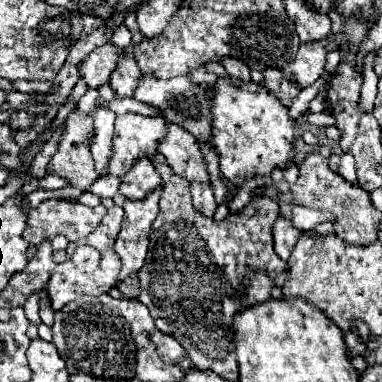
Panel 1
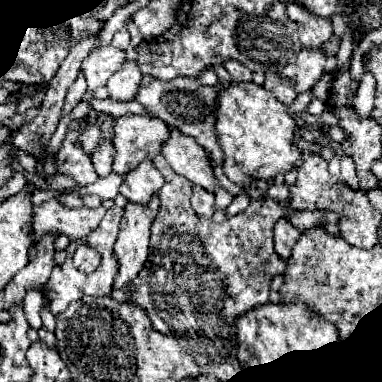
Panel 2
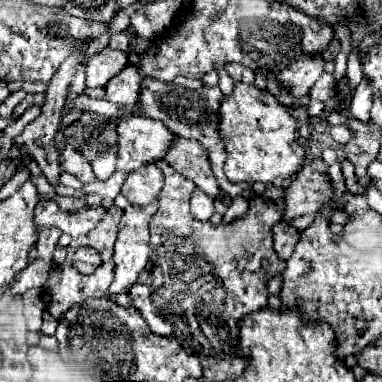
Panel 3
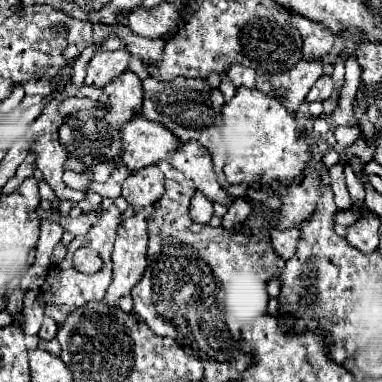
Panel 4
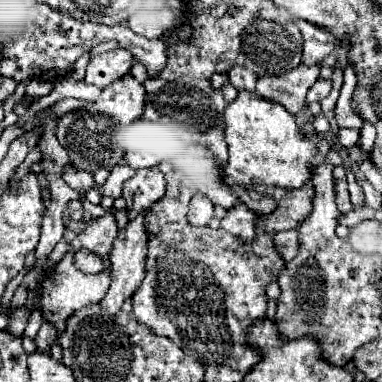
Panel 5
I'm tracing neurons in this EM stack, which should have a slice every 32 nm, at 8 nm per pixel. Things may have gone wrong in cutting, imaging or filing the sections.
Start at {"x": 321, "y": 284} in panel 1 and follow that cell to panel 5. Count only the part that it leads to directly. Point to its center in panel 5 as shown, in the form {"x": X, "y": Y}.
{"x": 330, "y": 293}

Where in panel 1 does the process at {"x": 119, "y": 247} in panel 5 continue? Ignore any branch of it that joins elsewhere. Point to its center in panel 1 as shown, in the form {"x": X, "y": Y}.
{"x": 132, "y": 245}

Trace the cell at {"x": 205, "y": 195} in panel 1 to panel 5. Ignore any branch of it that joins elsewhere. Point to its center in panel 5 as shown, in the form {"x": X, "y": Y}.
{"x": 201, "y": 209}

